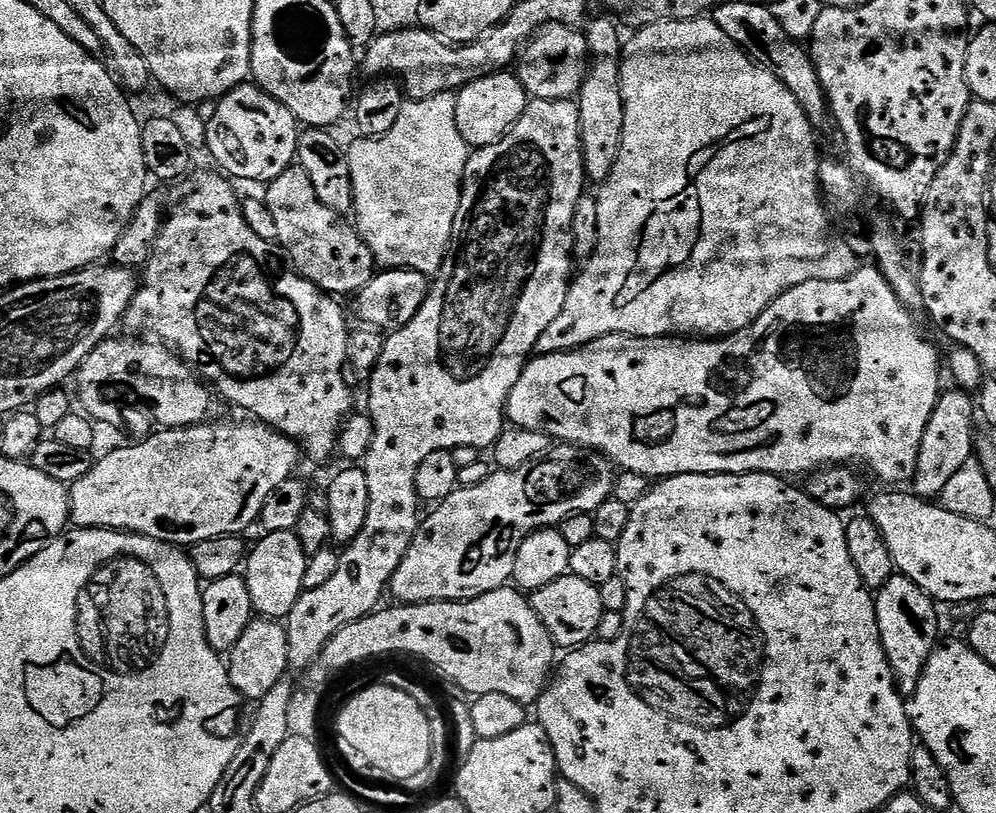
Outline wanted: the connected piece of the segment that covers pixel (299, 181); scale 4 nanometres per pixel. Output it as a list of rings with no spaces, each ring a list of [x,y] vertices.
[[[299,166],[287,168],[267,185],[265,192],[268,193],[263,193],[262,199],[277,226],[279,247],[284,247],[283,255],[292,259],[291,267],[299,275],[337,298],[351,297],[372,281],[378,265],[371,250],[341,213],[318,202],[318,194],[314,194],[306,170]]]

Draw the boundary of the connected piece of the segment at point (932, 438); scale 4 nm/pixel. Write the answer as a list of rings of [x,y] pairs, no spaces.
[[[941,391],[940,401],[934,406],[934,414],[930,414],[930,422],[926,422],[926,434],[922,434],[918,470],[910,482],[915,495],[921,498],[939,497],[942,486],[946,486],[946,482],[950,482],[950,478],[954,478],[954,474],[958,474],[958,470],[962,470],[962,466],[966,466],[966,462],[974,456],[978,433],[972,425],[972,416],[974,420],[978,408],[967,391],[955,391]]]

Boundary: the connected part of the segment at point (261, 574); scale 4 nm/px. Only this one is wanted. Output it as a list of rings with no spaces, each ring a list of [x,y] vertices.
[[[295,531],[270,532],[261,537],[253,548],[251,545],[246,556],[246,579],[252,610],[257,617],[280,622],[288,617],[290,610],[294,610],[294,602],[298,602],[300,593],[305,591],[309,557],[302,550],[302,542],[298,542]]]

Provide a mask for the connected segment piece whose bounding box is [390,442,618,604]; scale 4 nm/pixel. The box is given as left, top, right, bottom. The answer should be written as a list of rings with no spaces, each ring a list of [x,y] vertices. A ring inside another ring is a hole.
[[[557,443],[555,447],[549,451],[548,455],[543,457],[539,462],[533,463],[527,468],[514,468],[511,470],[496,470],[486,477],[485,480],[479,480],[476,485],[469,488],[457,487],[454,494],[450,494],[450,498],[441,500],[439,504],[431,509],[432,512],[428,517],[419,521],[416,533],[412,539],[412,544],[408,548],[408,552],[402,558],[402,562],[398,566],[398,570],[392,575],[392,583],[390,592],[397,596],[400,604],[430,604],[438,600],[473,600],[487,592],[493,592],[499,588],[505,587],[512,580],[514,574],[514,558],[518,546],[530,534],[541,532],[544,528],[556,528],[566,518],[570,518],[579,512],[594,513],[598,510],[598,506],[602,506],[602,502],[613,499],[612,487],[616,485],[617,469],[614,467],[608,457],[596,452],[592,448],[579,448],[576,444]]]

